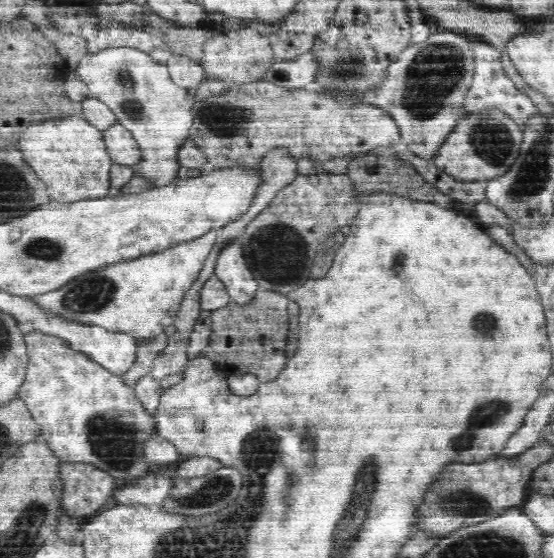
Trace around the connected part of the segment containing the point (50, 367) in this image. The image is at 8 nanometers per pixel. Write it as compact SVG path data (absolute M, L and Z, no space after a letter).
M24 329L23 341L29 357L29 369L17 397L26 402L38 424L39 433L43 433L55 454L64 462L86 462L103 468L115 479L115 487L120 487L122 481L130 481L148 472L151 463L144 460L142 449L144 441L156 431L151 429L156 423L155 418L148 416L142 408L135 389L124 384L117 374L110 373L86 355L70 349L62 339L34 329Z

